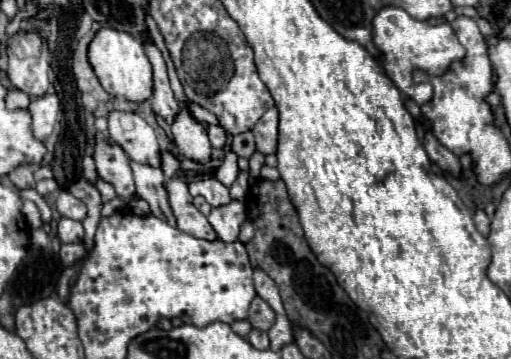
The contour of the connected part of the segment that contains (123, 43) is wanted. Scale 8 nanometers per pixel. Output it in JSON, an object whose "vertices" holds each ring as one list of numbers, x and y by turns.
{"vertices":[[102,27,88,45,88,61,100,81,100,85,114,97,126,97,128,101,146,101,152,95,152,67,144,53,142,41,126,31]]}

